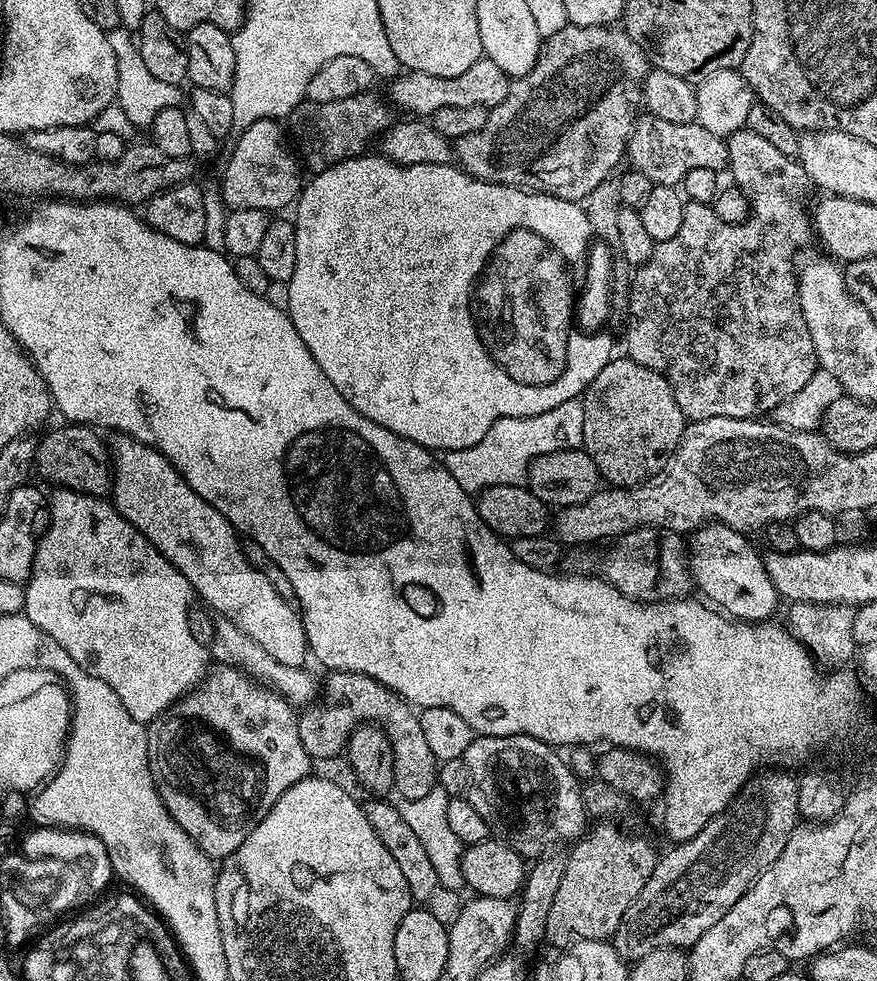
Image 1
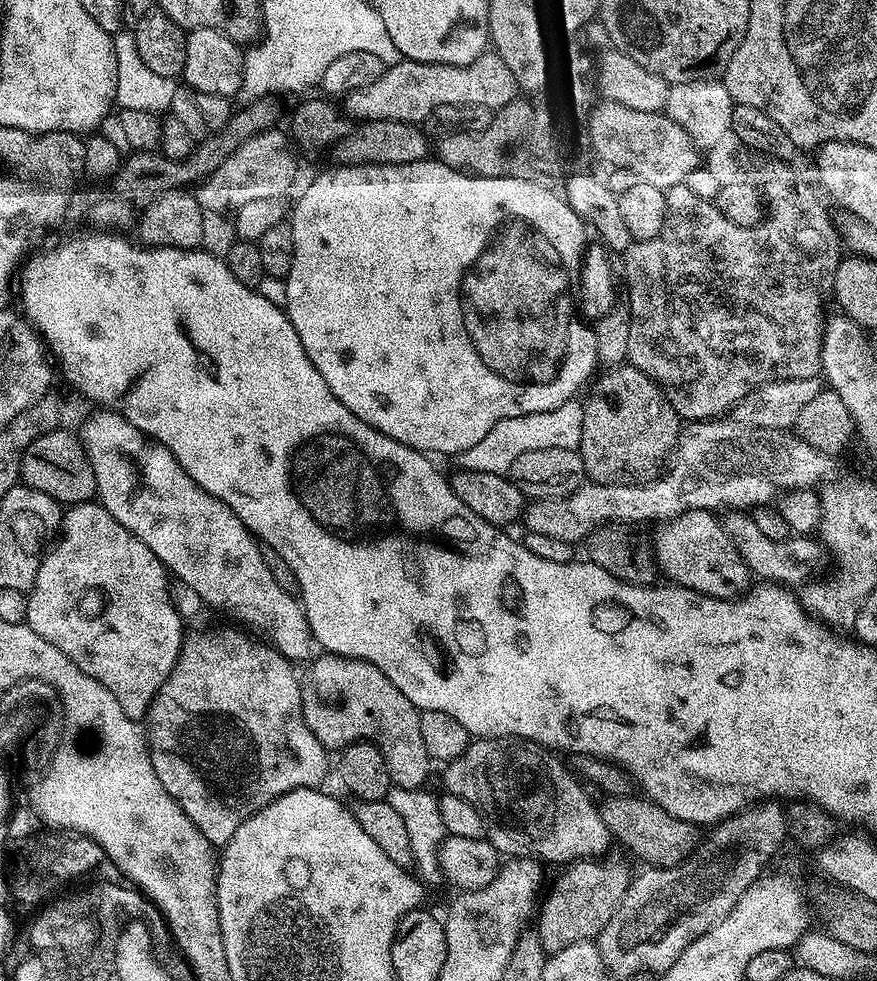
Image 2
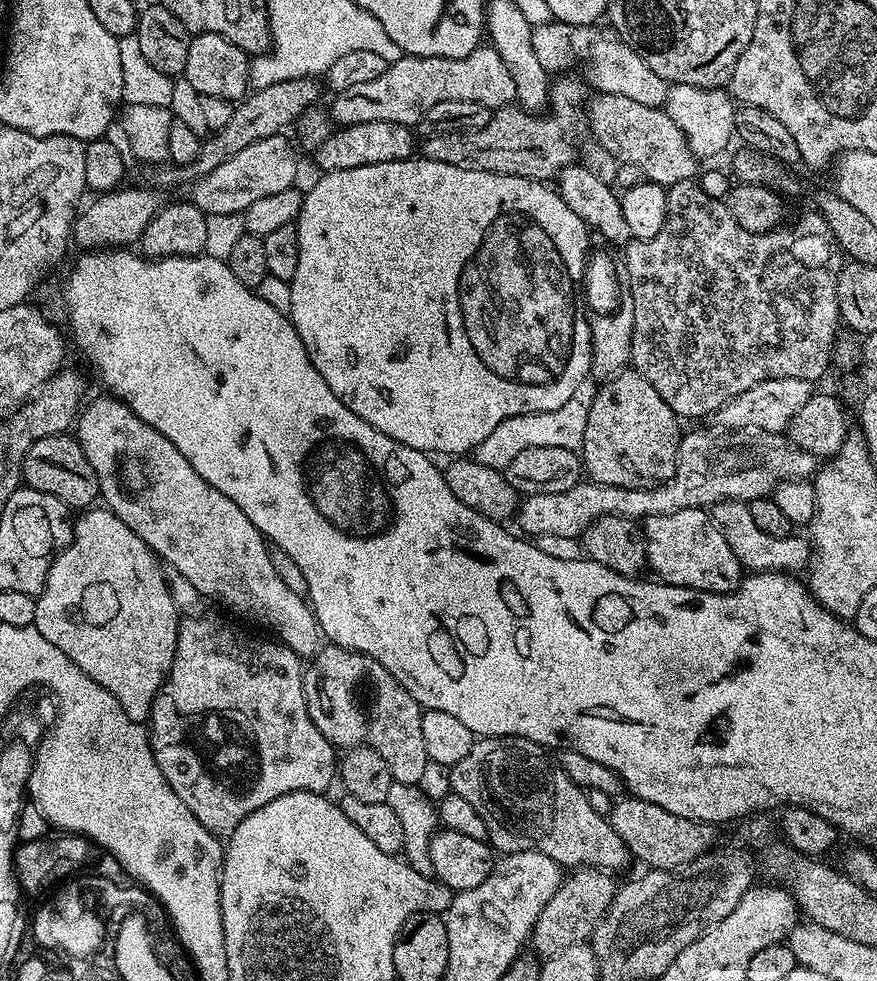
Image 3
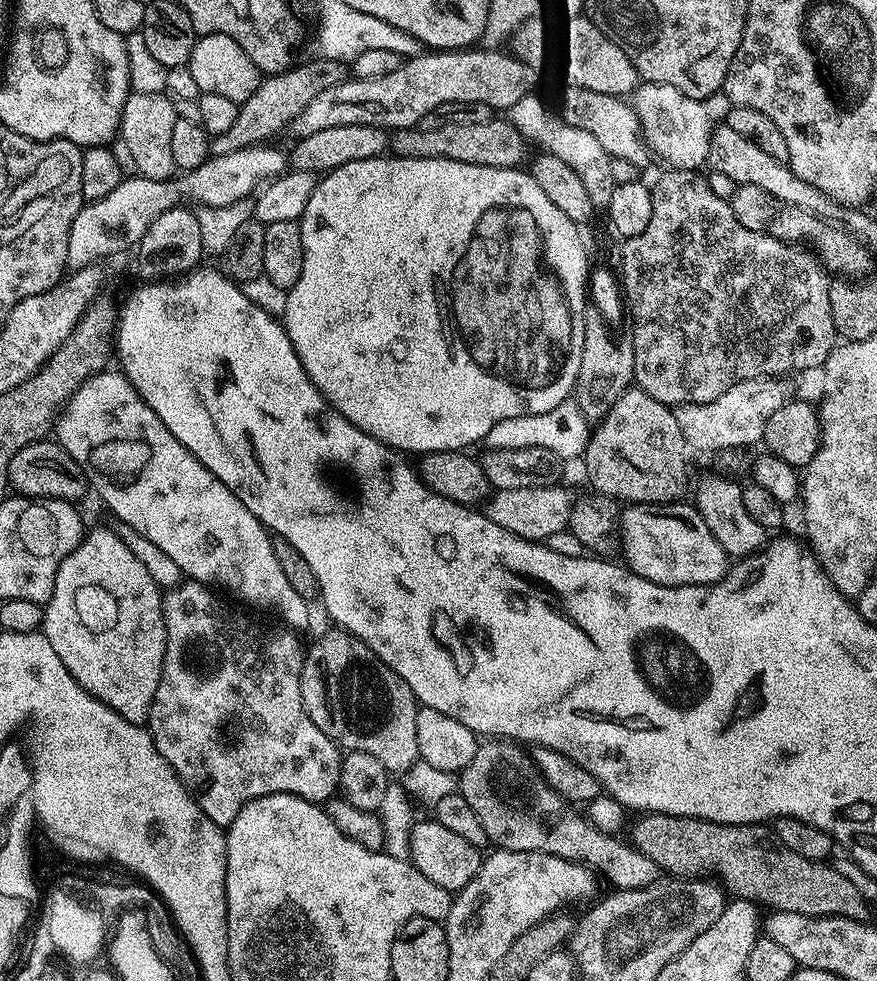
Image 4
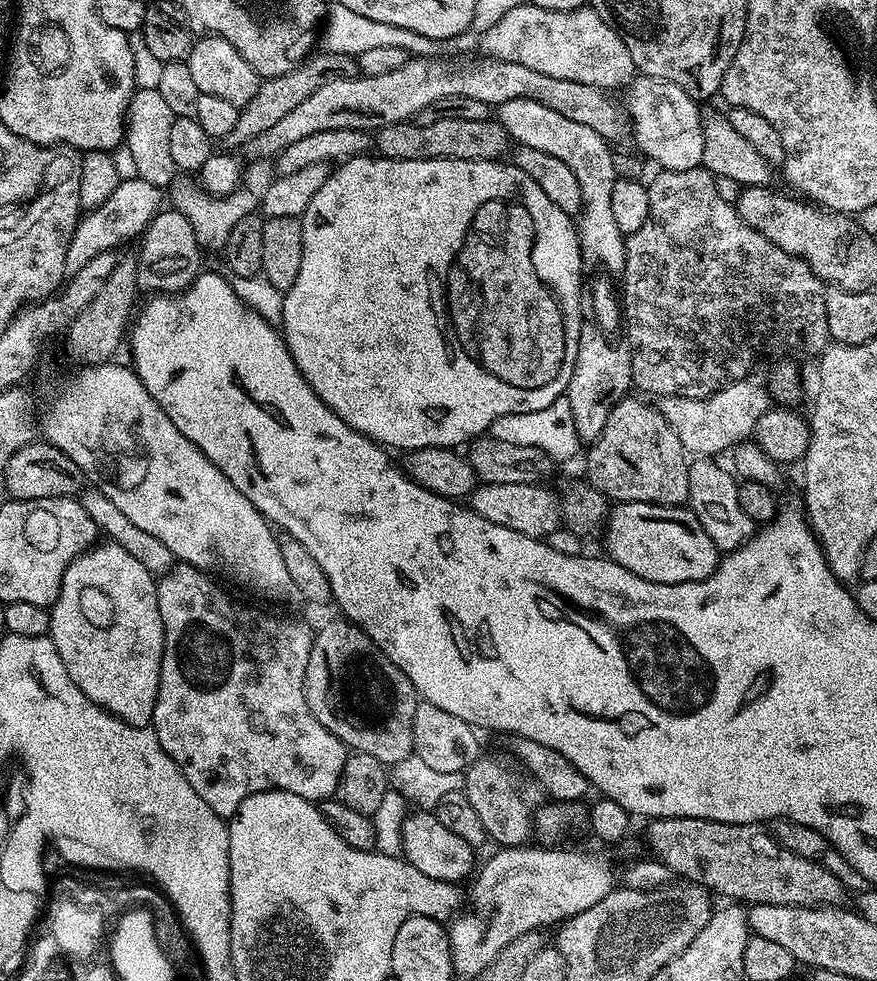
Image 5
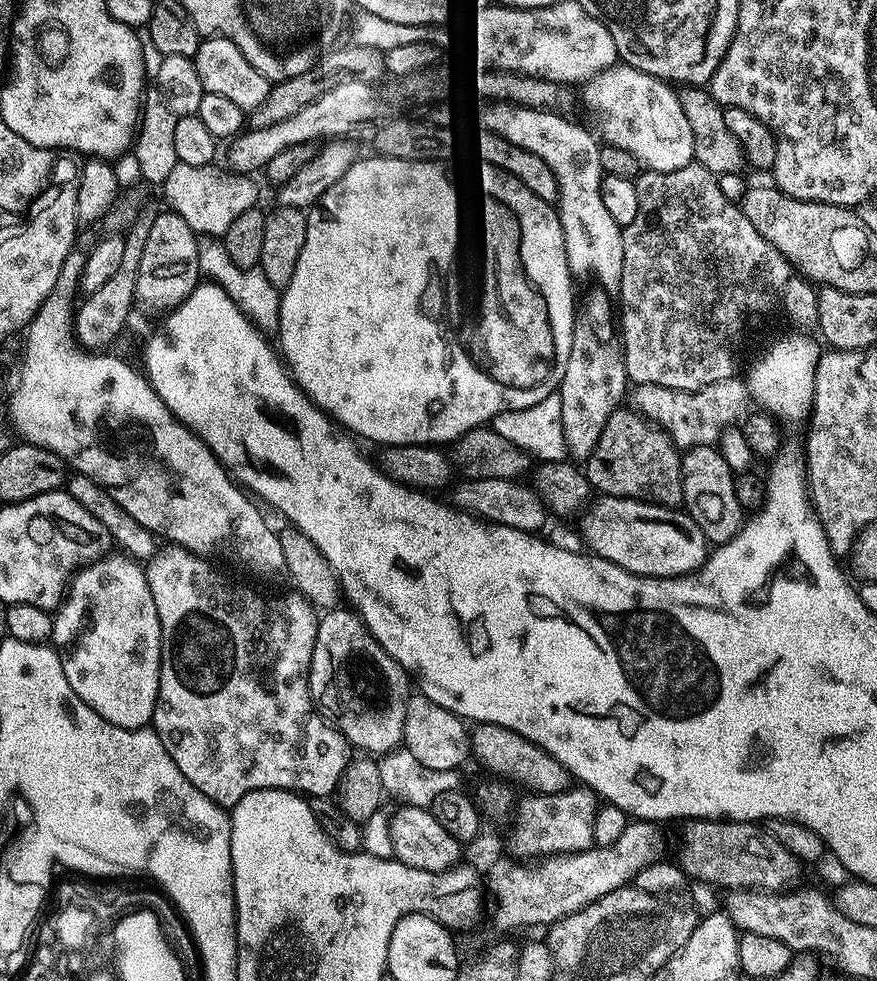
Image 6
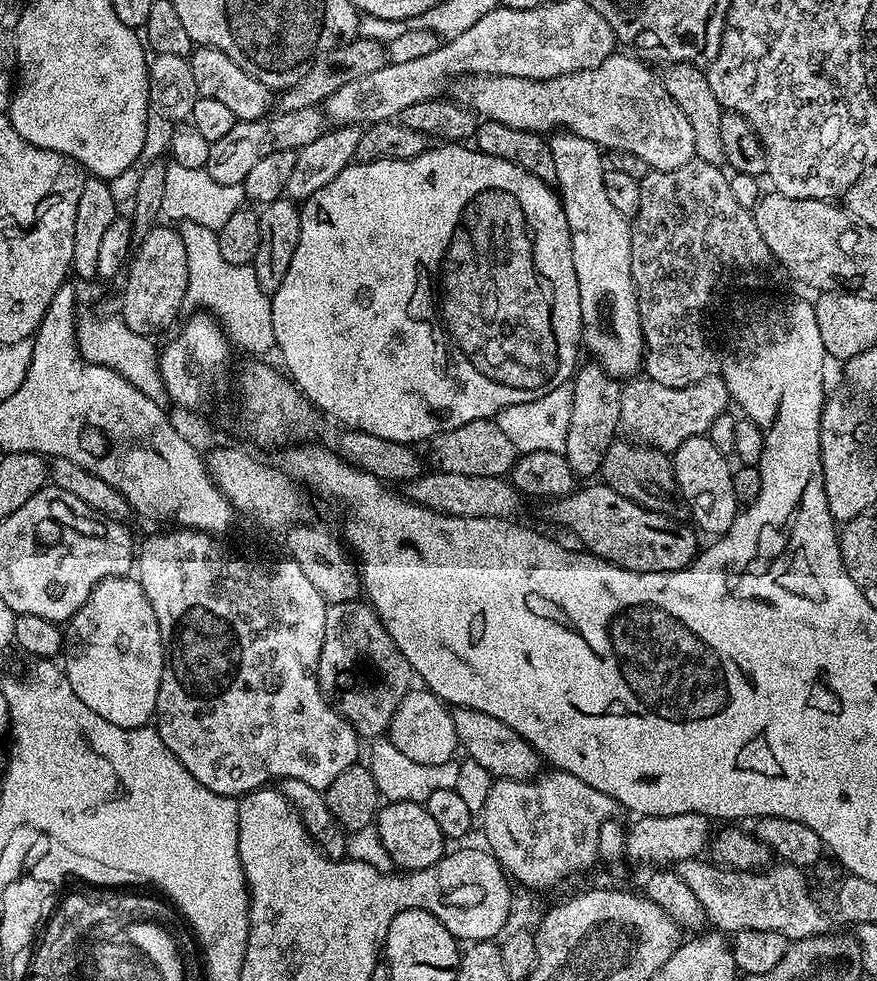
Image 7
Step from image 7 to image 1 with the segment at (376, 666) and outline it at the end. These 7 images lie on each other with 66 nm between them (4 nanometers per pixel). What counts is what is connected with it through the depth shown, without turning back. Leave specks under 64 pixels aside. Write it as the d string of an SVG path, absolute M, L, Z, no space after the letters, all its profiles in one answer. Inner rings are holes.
M332 670L327 675L322 680L322 695L318 703L305 707L304 716L302 712L297 719L299 741L308 755L317 761L336 756L339 752L341 755L348 743L348 735L354 729L362 724L374 724L388 736L392 747L392 787L395 795L398 794L400 800L413 800L430 794L430 790L438 784L438 762L434 754L430 754L430 746L426 746L426 738L422 735L420 720L413 705L366 674Z

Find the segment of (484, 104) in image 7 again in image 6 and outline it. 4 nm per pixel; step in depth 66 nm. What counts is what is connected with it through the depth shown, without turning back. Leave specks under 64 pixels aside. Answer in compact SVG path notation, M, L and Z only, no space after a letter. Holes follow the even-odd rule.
M617 62L583 85L582 104L596 119L605 145L613 144L629 152L634 159L644 163L645 169L654 172L682 170L682 166L693 163L694 134L690 122L686 122L679 95L674 88L672 92L672 88L671 83L639 72L626 62Z

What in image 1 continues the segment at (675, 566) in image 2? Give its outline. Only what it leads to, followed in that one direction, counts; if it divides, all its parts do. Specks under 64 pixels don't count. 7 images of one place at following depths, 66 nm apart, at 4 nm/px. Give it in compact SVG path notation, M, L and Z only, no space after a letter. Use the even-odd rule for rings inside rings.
M709 522L695 529L690 539L686 544L686 567L692 574L693 585L700 587L709 596L707 599L733 621L767 621L778 597L770 574L766 574L764 559L759 551L756 553L749 537L725 524Z

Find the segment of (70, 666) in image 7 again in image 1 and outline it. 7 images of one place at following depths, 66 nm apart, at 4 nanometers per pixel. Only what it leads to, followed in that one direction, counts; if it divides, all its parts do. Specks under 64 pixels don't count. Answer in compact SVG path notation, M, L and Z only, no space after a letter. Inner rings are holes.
M56 488L53 493L53 496L50 496L48 526L44 529L43 536L36 542L32 572L24 584L23 615L28 616L30 622L34 622L34 626L38 626L38 630L50 634L50 638L54 638L54 642L58 642L58 646L62 646L62 650L66 650L66 654L70 654L70 658L74 658L74 662L78 662L78 666L82 666L82 670L94 674L94 678L102 678L102 682L106 682L106 686L110 686L110 690L114 690L114 694L118 694L118 698L122 698L122 706L126 706L126 710L130 710L130 714L135 720L149 722L148 720L154 719L153 721L155 721L157 718L163 717L164 713L180 697L191 692L200 683L210 664L210 656L205 645L203 648L196 641L196 636L192 633L191 626L188 625L188 607L191 606L192 600L194 601L190 582L124 515L117 512L107 499L87 496L84 492L75 492L69 488Z

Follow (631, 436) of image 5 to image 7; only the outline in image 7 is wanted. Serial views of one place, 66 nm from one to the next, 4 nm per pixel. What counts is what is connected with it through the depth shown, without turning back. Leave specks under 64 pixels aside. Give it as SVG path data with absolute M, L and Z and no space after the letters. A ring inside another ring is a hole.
M628 438L613 439L600 464L599 479L622 498L630 498L638 506L655 512L675 513L678 489L672 473L672 462L667 451Z

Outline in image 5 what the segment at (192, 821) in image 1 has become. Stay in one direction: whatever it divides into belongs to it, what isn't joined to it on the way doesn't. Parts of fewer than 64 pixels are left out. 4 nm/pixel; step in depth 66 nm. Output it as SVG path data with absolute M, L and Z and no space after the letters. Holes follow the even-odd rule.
M177 563L159 577L156 586L158 610L162 614L164 627L164 653L160 667L160 685L154 702L154 714L150 727L155 732L162 750L170 754L170 758L182 770L186 782L194 786L198 798L202 798L202 802L206 802L206 806L210 806L214 814L225 818L235 816L240 803L259 792L289 792L313 802L335 797L340 786L342 770L350 752L339 738L330 734L330 730L326 730L326 726L322 726L322 722L318 722L318 718L314 718L314 714L308 711L304 679L312 649L313 629L308 629L302 621L295 620L292 616L275 616L272 612L263 612L260 608L239 604L230 593L223 592L208 576L211 575L207 571L192 568L188 564Z

